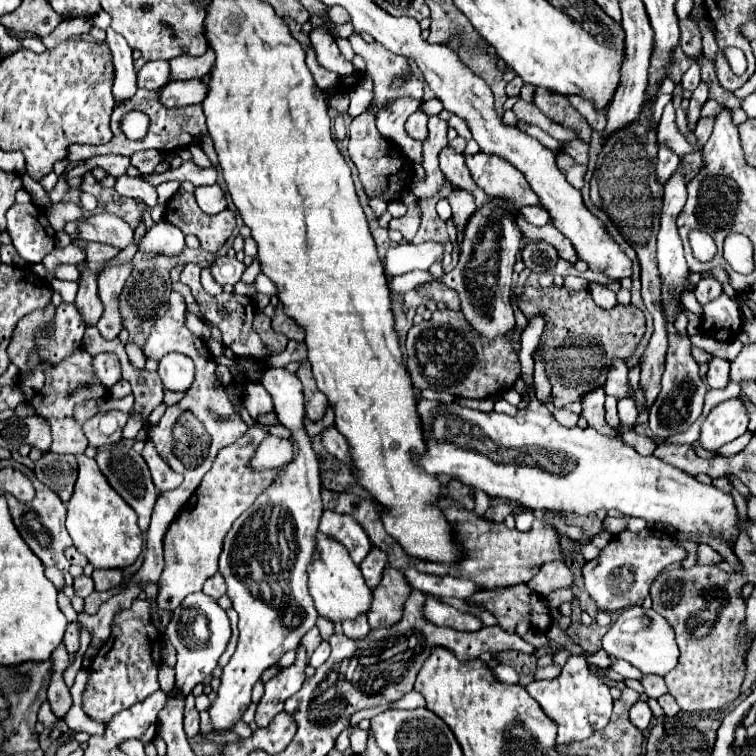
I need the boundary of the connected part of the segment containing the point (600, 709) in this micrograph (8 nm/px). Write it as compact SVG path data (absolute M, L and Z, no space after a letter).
M585 654L569 656L559 678L555 680L535 680L525 686L527 692L539 702L543 712L557 724L557 744L569 744L575 740L589 738L595 730L601 730L609 724L613 698L609 686L605 686L597 676L589 674Z

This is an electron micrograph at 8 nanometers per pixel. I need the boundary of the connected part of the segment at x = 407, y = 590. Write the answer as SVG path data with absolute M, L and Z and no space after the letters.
M387 566L381 584L373 590L375 602L367 614L371 630L389 628L403 618L403 606L411 594L411 586L403 580L401 574L401 570Z

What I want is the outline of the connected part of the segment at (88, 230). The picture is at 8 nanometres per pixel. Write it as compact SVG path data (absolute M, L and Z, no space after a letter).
M97 212L97 214L85 214L81 222L67 222L65 232L75 238L83 236L83 240L103 242L111 244L119 250L125 250L135 240L135 230L109 212Z

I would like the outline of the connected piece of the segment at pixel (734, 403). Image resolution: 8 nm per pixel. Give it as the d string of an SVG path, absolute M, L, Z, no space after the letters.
M731 398L721 402L711 410L701 426L701 446L705 450L719 450L723 444L739 438L747 432L749 414L741 398Z

